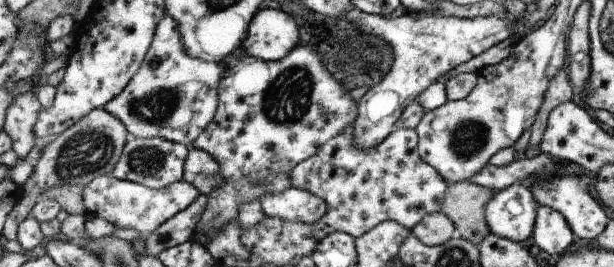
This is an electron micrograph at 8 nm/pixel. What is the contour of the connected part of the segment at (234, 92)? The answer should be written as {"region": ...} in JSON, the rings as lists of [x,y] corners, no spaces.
{"region":[[[299,44],[291,52],[281,60],[278,61],[266,61],[252,57],[251,55],[242,51],[239,56],[239,62],[230,71],[226,71],[222,76],[221,82],[217,88],[220,98],[220,103],[214,118],[214,121],[205,129],[205,132],[201,134],[193,146],[210,152],[222,166],[222,175],[225,179],[231,179],[239,181],[245,177],[251,177],[252,184],[255,182],[263,181],[270,175],[280,175],[283,173],[290,173],[299,163],[306,161],[308,158],[315,156],[321,152],[322,146],[327,144],[332,138],[338,136],[339,133],[343,133],[348,127],[355,124],[358,120],[359,105],[353,98],[351,98],[351,92],[349,89],[345,89],[346,86],[339,82],[334,74],[326,67],[323,62],[323,55],[317,52],[315,46]]]}

